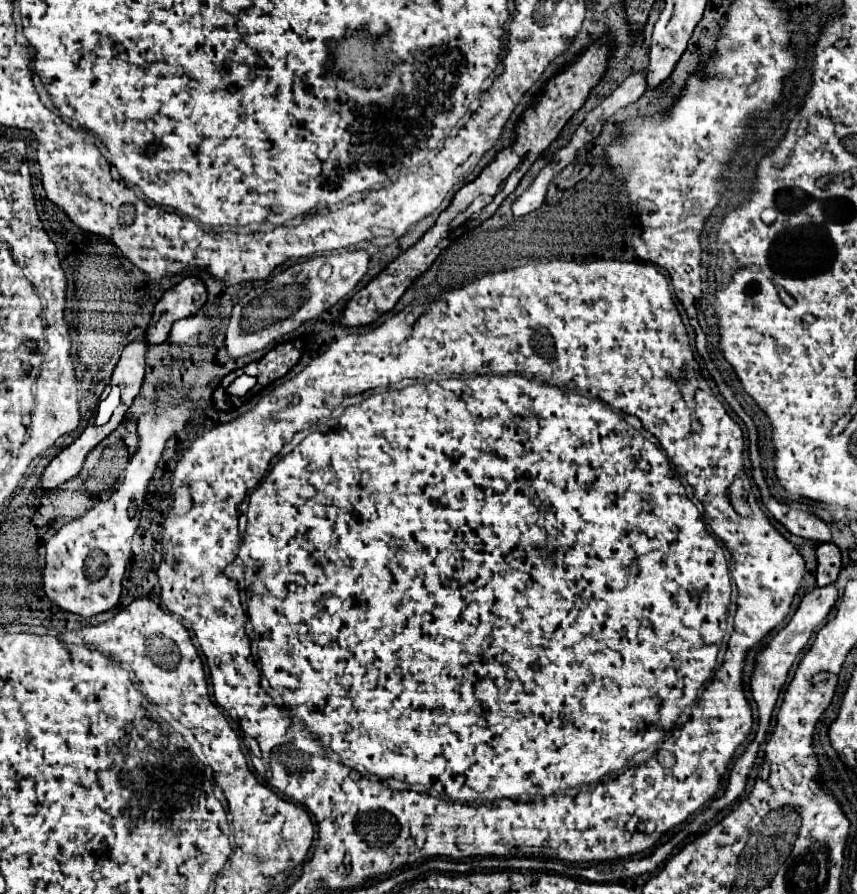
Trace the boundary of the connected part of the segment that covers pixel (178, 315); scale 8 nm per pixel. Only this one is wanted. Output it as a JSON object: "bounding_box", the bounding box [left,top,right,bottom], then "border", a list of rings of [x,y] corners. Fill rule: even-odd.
{"bounding_box":[146,277,206,343],"border":[[[184,277],[176,287],[168,289],[164,297],[156,303],[152,321],[146,331],[148,343],[166,341],[172,323],[196,315],[198,309],[206,303],[206,297],[206,285],[198,277]]]}

